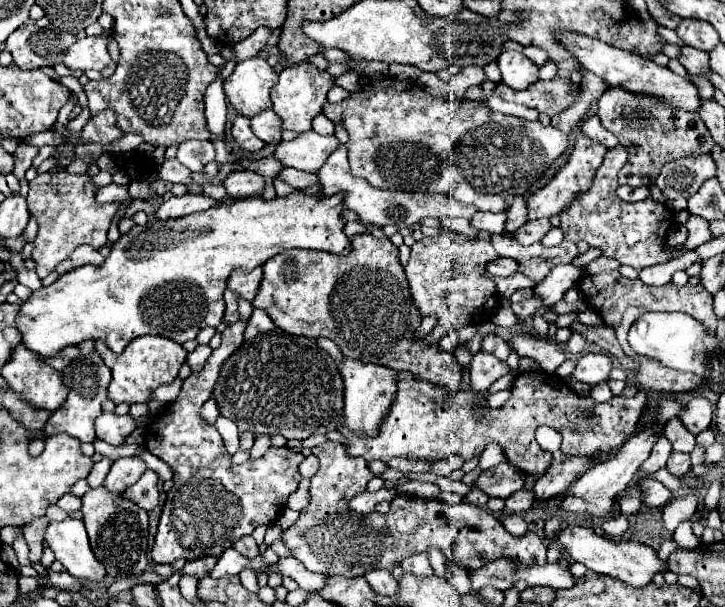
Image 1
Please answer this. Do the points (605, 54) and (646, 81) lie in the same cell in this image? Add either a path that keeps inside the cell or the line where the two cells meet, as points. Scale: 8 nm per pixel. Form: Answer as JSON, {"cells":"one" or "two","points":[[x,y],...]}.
{"cells":"one","points":[[625,68]]}

